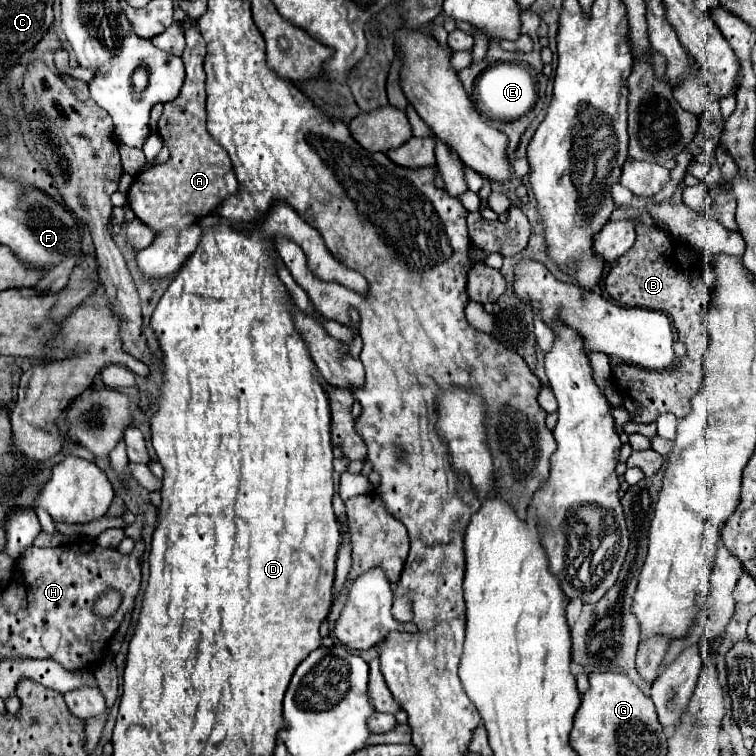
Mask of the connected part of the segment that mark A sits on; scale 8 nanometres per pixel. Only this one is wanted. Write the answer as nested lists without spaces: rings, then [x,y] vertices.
[[[189,27],[185,31],[187,47],[183,51],[185,63],[185,83],[181,93],[165,103],[163,117],[159,119],[159,135],[163,143],[169,147],[171,157],[165,163],[143,169],[135,179],[127,193],[129,205],[135,211],[137,219],[141,219],[155,233],[167,227],[189,227],[197,223],[201,217],[213,213],[221,201],[235,193],[239,183],[227,157],[227,151],[207,133],[207,109],[205,109],[205,39],[201,37],[197,27]]]

